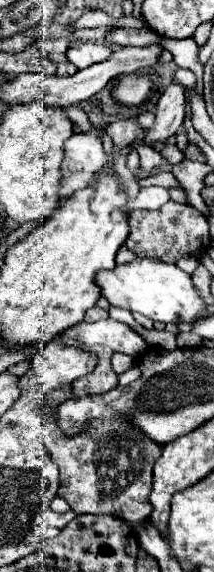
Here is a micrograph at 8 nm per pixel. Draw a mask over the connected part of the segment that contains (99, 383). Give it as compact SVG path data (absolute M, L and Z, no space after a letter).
M97 346L97 350L93 350L99 358L97 362L97 368L83 376L83 378L77 378L71 388L73 388L73 396L81 398L81 396L91 396L91 394L103 394L103 392L109 392L111 388L117 386L117 374L113 372L111 368L111 354L105 346Z

